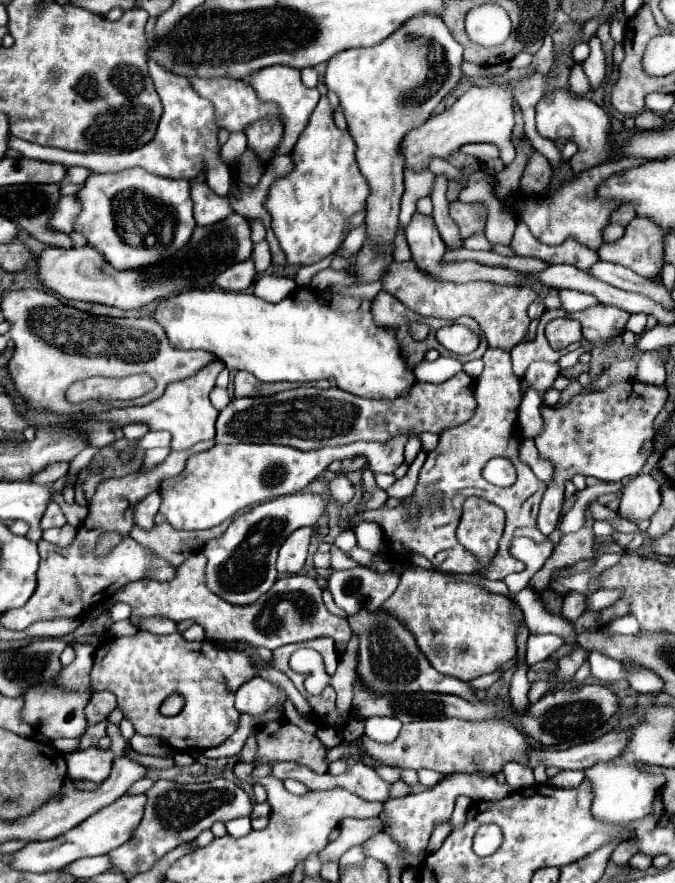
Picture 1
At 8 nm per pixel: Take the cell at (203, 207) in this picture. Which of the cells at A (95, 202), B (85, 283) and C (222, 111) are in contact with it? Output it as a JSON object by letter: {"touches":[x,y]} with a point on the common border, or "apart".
{"A":{"touches":[192,205]},"B":{"touches":[216,222]},"C":"apart"}

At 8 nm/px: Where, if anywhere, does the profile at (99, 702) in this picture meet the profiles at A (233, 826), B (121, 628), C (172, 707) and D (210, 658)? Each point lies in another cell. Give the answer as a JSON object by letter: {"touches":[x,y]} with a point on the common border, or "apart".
{"A":"apart","B":"apart","C":"apart","D":{"touches":[109,692]}}

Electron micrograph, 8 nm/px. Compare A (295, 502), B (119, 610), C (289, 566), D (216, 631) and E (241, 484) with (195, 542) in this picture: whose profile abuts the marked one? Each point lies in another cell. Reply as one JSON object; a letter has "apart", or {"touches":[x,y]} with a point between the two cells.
{"A":{"touches":[215,537]},"B":"apart","C":"apart","D":{"touches":[186,558]},"E":{"touches":[190,530]}}

